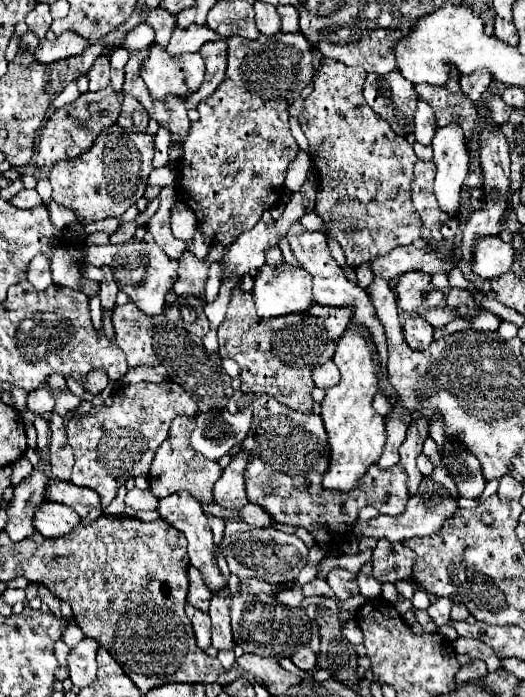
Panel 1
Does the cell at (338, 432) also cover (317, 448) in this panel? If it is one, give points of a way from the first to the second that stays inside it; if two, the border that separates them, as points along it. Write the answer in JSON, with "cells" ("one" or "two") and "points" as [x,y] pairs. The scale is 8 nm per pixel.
{"cells":"two","points":[[320,415],[327,431],[328,447],[330,448],[328,468],[327,472],[324,473],[321,486],[327,490],[351,492]]}

